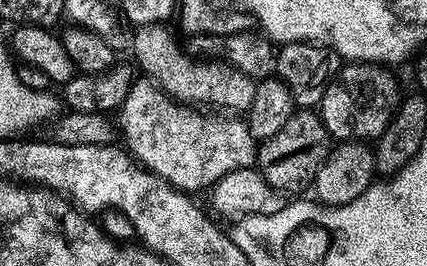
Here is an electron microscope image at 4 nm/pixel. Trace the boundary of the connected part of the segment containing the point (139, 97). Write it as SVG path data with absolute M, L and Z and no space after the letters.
M138 77L130 86L125 103L119 108L119 130L125 133L124 145L130 154L163 180L170 182L176 190L194 192L208 191L220 178L236 170L248 170L257 161L258 139L251 136L248 121L237 116L226 116L221 112L202 112L192 105L179 102L165 93L151 78Z

